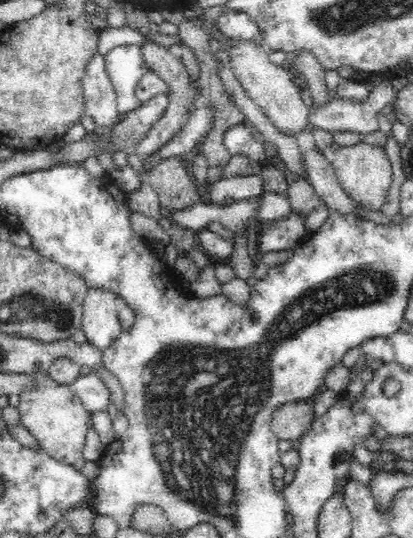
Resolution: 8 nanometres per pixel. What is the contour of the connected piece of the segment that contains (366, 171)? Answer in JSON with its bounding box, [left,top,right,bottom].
[333,142,394,212]

